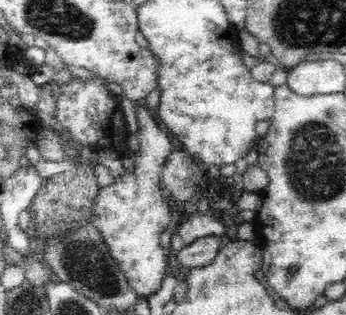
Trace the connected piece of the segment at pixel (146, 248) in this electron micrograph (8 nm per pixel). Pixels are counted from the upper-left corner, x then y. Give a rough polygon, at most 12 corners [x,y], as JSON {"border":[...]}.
{"border":[[137,108],[134,170],[98,192],[91,222],[132,290],[168,274],[160,172],[172,140]]}

